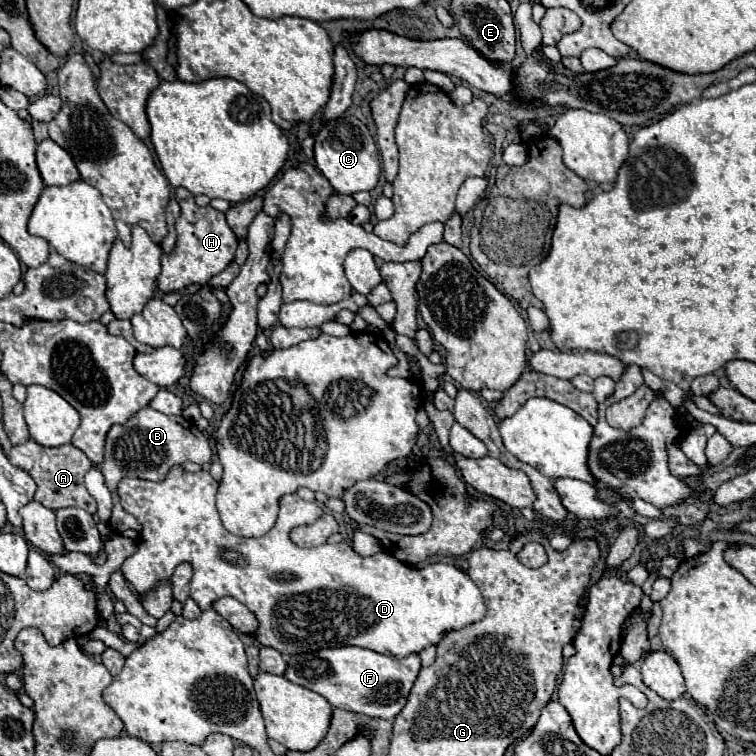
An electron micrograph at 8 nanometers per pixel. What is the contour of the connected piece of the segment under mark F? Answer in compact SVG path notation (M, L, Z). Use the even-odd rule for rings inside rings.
M336 647L290 657L286 679L322 695L338 709L362 713L368 717L394 719L406 705L418 673L420 657L416 653L408 655L406 659L396 659L362 647Z

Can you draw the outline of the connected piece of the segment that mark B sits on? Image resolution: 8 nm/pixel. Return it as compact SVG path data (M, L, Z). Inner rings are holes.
M144 407L134 417L130 417L126 425L114 425L108 431L106 453L104 453L104 463L102 463L106 487L112 491L112 499L114 499L114 511L110 517L112 531L116 533L122 533L126 529L142 531L140 521L134 515L126 513L120 505L120 497L116 493L116 485L120 479L138 477L138 479L162 481L166 479L168 471L174 465L182 465L186 461L204 465L204 463L210 463L210 459L212 459L212 449L208 445L208 439L194 425L186 425L182 417L164 415L152 407Z

